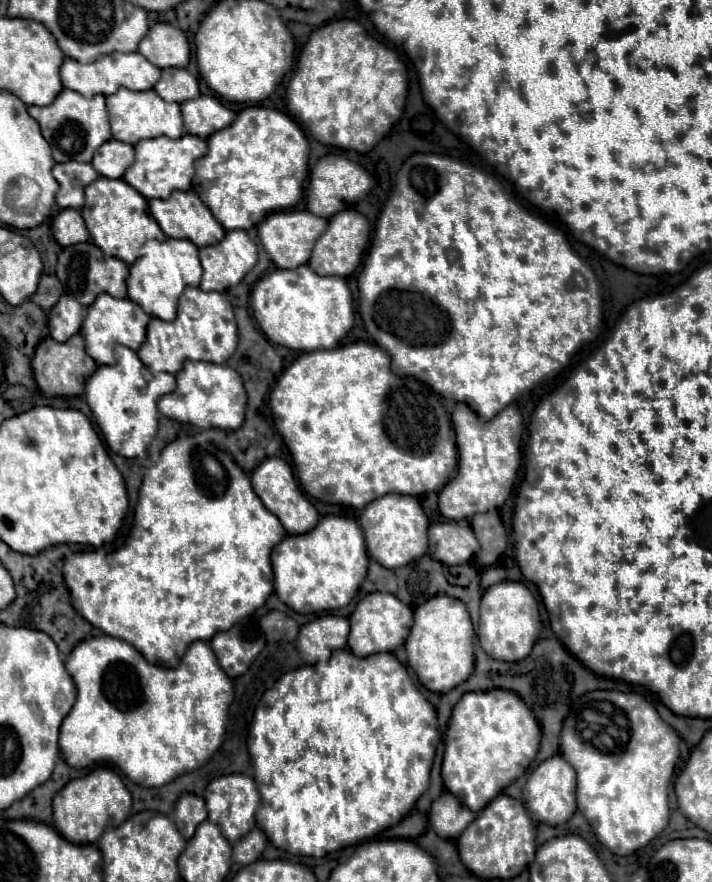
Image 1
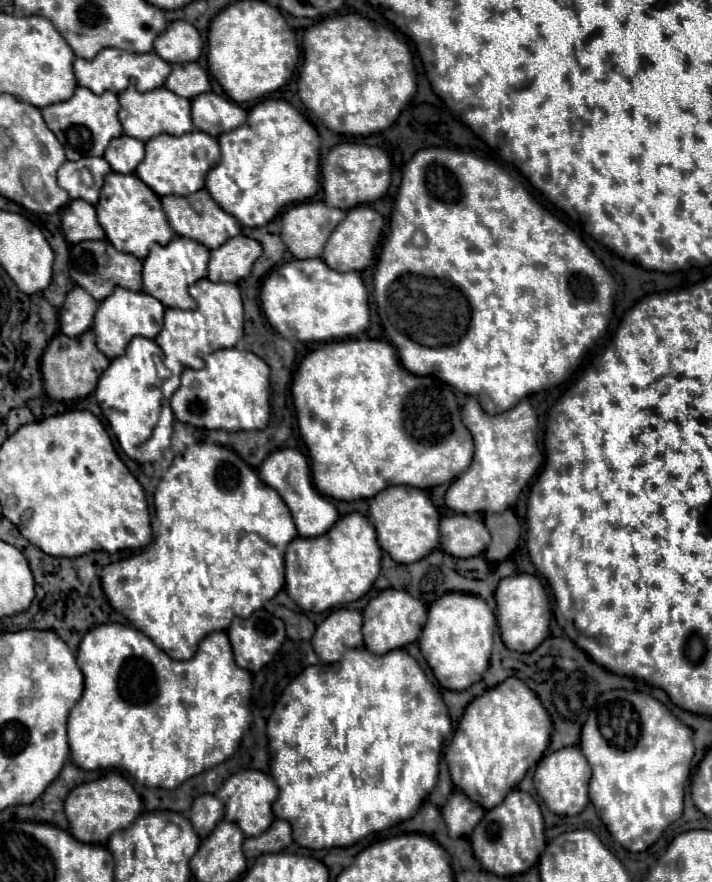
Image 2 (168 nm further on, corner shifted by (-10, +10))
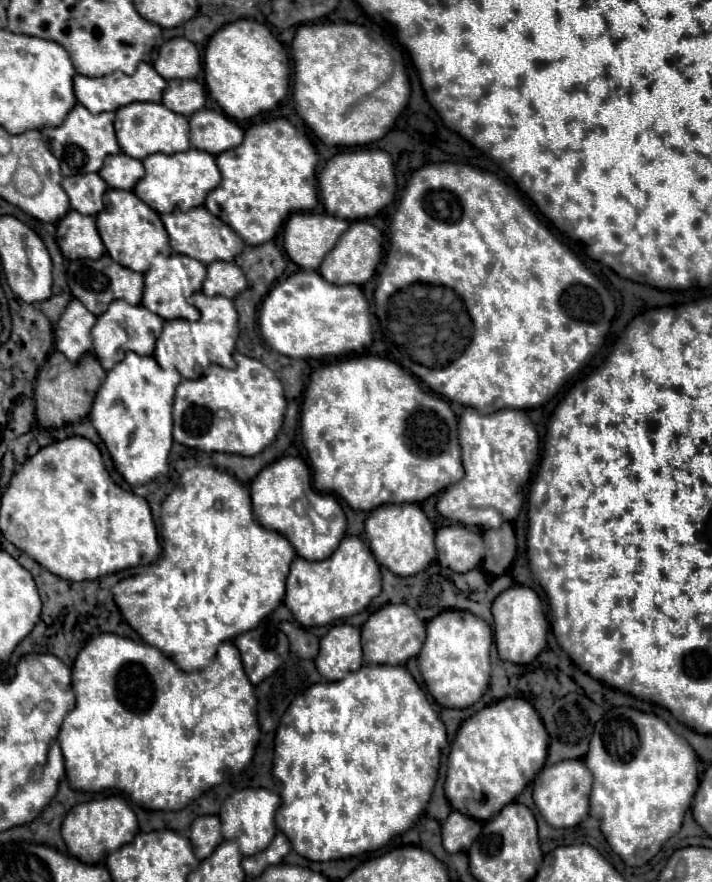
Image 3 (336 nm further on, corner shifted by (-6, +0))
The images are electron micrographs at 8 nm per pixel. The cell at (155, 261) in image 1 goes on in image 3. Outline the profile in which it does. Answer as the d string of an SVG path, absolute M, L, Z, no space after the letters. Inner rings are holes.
M171 253L167 257L159 255L153 259L149 271L145 273L145 289L143 289L141 303L155 315L161 315L163 319L177 319L177 317L183 317L189 321L199 319L197 309L189 305L187 299L195 291L201 291L203 279L205 279L205 265L197 263L197 259L191 259L187 255L177 255L177 253Z

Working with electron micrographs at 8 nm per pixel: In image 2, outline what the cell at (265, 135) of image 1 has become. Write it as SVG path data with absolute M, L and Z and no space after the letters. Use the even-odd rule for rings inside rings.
M265 99L249 111L245 125L219 137L221 161L207 173L205 189L243 227L263 227L291 203L317 193L319 145L319 133L293 105Z

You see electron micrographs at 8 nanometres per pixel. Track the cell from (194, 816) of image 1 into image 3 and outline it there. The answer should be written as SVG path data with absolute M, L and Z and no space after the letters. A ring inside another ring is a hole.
M201 815L191 823L189 839L195 855L201 859L209 857L213 849L223 841L221 837L221 821L217 815Z

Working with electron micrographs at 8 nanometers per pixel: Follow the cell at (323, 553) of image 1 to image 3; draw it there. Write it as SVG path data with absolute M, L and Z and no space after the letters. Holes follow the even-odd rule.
M347 535L329 559L323 561L307 561L301 557L293 559L287 575L285 605L301 625L319 627L363 611L371 603L371 599L377 597L379 593L381 593L379 563L373 559L371 551L359 537Z

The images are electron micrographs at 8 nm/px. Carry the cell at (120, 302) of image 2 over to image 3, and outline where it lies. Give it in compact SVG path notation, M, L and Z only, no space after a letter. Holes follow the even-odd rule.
M115 299L109 303L107 311L97 317L97 323L93 327L93 353L97 355L99 363L109 371L113 365L117 365L127 351L135 351L137 355L151 355L155 349L155 341L161 335L163 319L159 315L153 315L143 305L129 305L123 299Z

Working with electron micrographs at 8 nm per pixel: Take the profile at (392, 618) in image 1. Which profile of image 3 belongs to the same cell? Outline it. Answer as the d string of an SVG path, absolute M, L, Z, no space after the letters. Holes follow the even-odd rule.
M383 605L361 627L363 657L367 663L405 665L409 657L417 657L425 641L425 621L421 621L409 605Z

